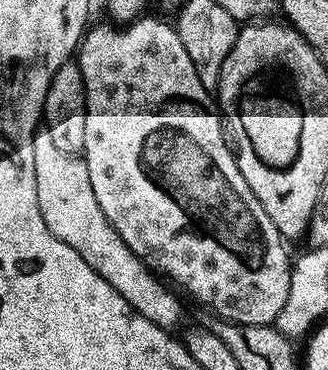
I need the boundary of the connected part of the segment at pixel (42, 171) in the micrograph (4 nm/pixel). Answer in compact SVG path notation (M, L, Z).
M45 130L35 134L33 162L37 174L37 202L41 206L45 226L49 226L49 230L53 230L53 234L57 234L65 246L73 246L73 250L77 250L77 254L81 254L81 258L85 258L85 262L89 262L89 266L93 266L93 270L97 270L97 274L101 274L101 278L105 278L113 290L120 292L136 312L149 318L149 322L159 328L175 330L183 316L182 302L141 258L137 258L137 254L133 254L133 250L129 250L129 246L125 246L117 230L113 230L101 206L97 206L97 194L93 194L93 182L89 182L86 162L78 155L57 150L53 134Z

